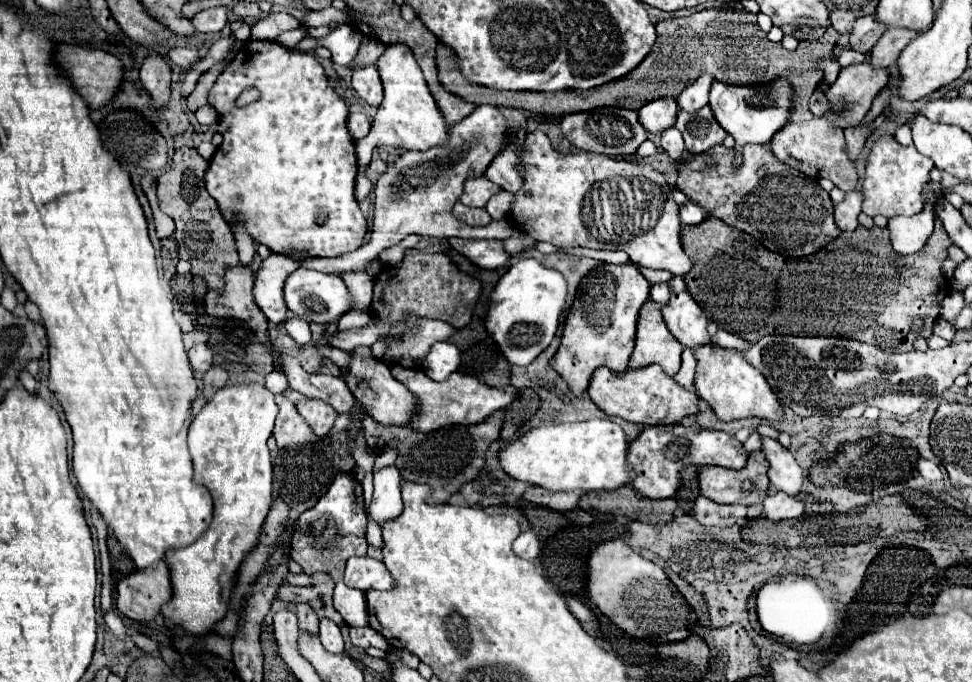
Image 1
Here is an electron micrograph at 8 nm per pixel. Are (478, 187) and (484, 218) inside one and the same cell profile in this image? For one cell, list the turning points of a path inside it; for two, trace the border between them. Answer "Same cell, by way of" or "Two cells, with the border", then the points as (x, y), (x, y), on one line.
Two cells, with the border (460, 200), (464, 205), (467, 205), (468, 207), (485, 208)

